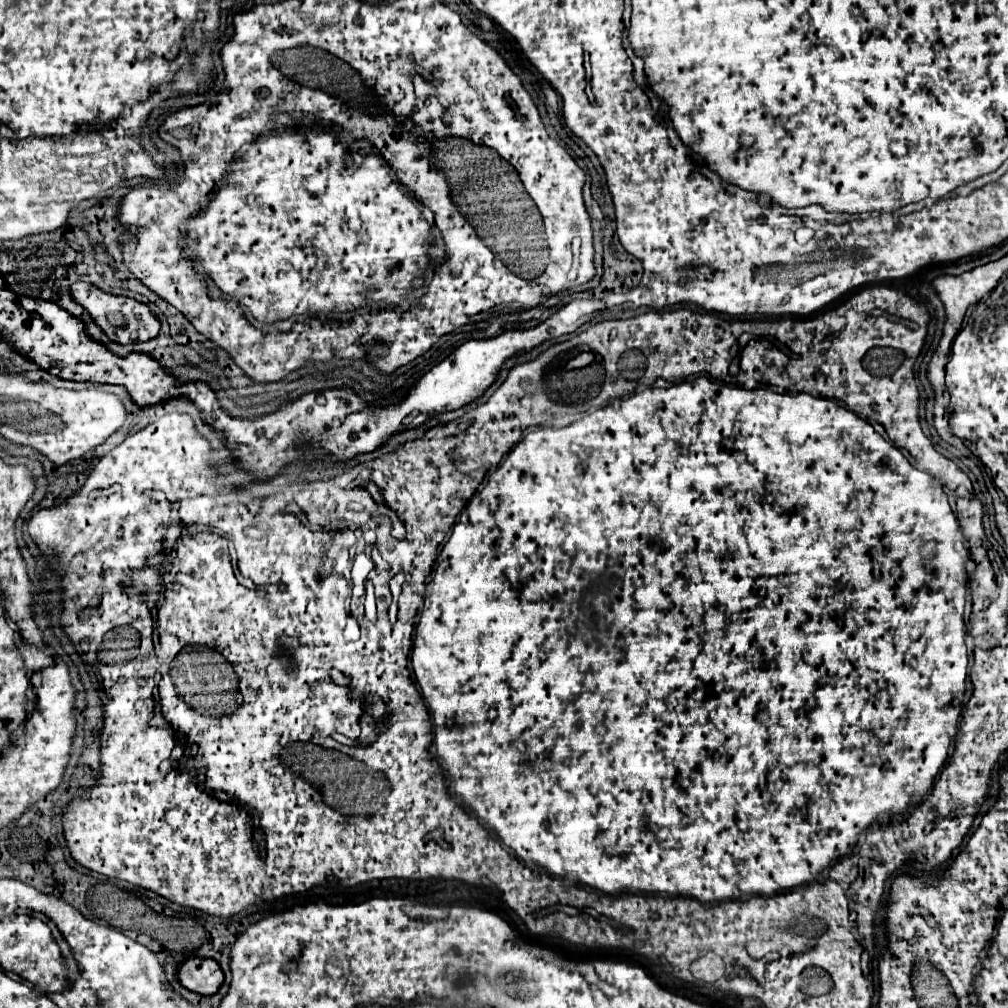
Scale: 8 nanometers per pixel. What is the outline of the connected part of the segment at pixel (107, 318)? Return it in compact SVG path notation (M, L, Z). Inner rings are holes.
M82 281L72 285L72 297L84 309L90 311L92 319L108 335L110 341L116 341L116 343L122 343L122 345L128 345L128 343L134 343L134 341L150 341L160 331L160 321L150 313L150 309L144 303L138 303L134 299L108 295L108 293L100 291L98 287L88 285L88 283L82 283Z

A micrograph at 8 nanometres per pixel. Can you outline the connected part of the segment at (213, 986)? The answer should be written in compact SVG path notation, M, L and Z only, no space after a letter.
M188 957L184 963L178 965L178 981L188 991L200 995L214 995L220 989L224 975L214 959Z

